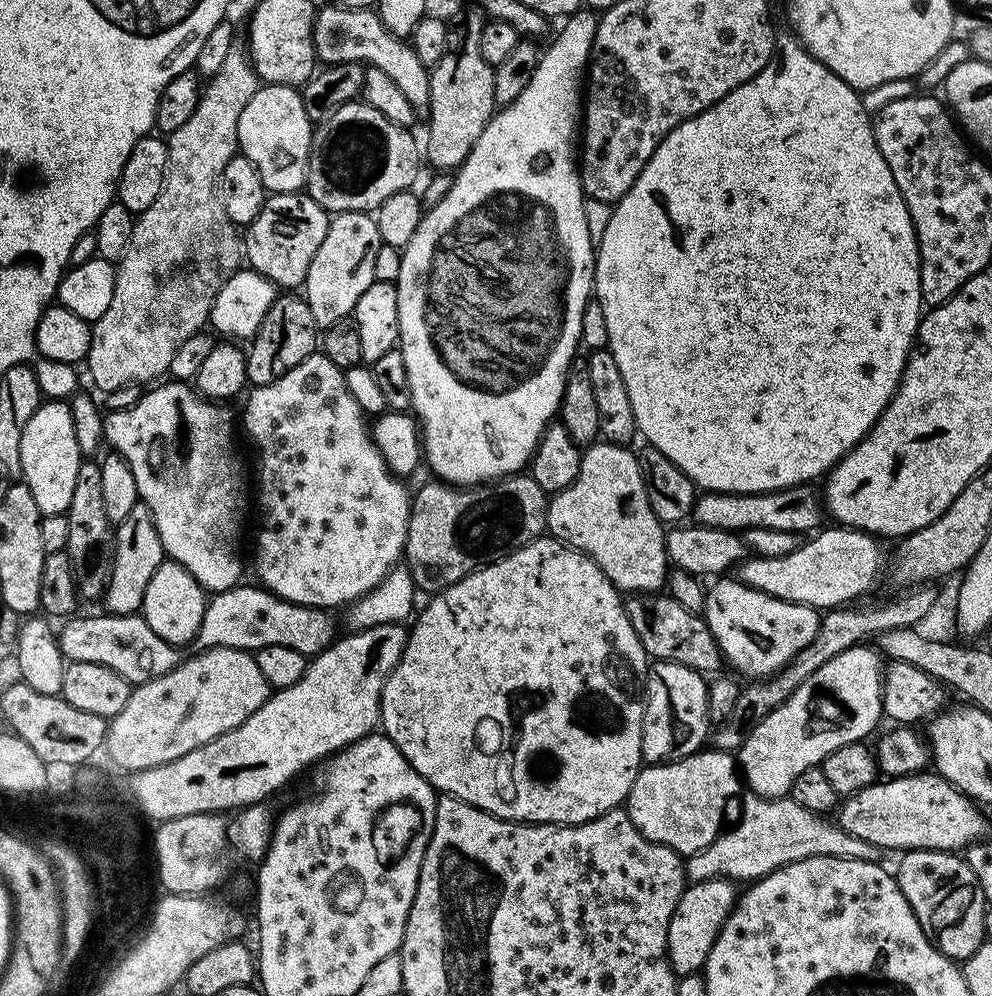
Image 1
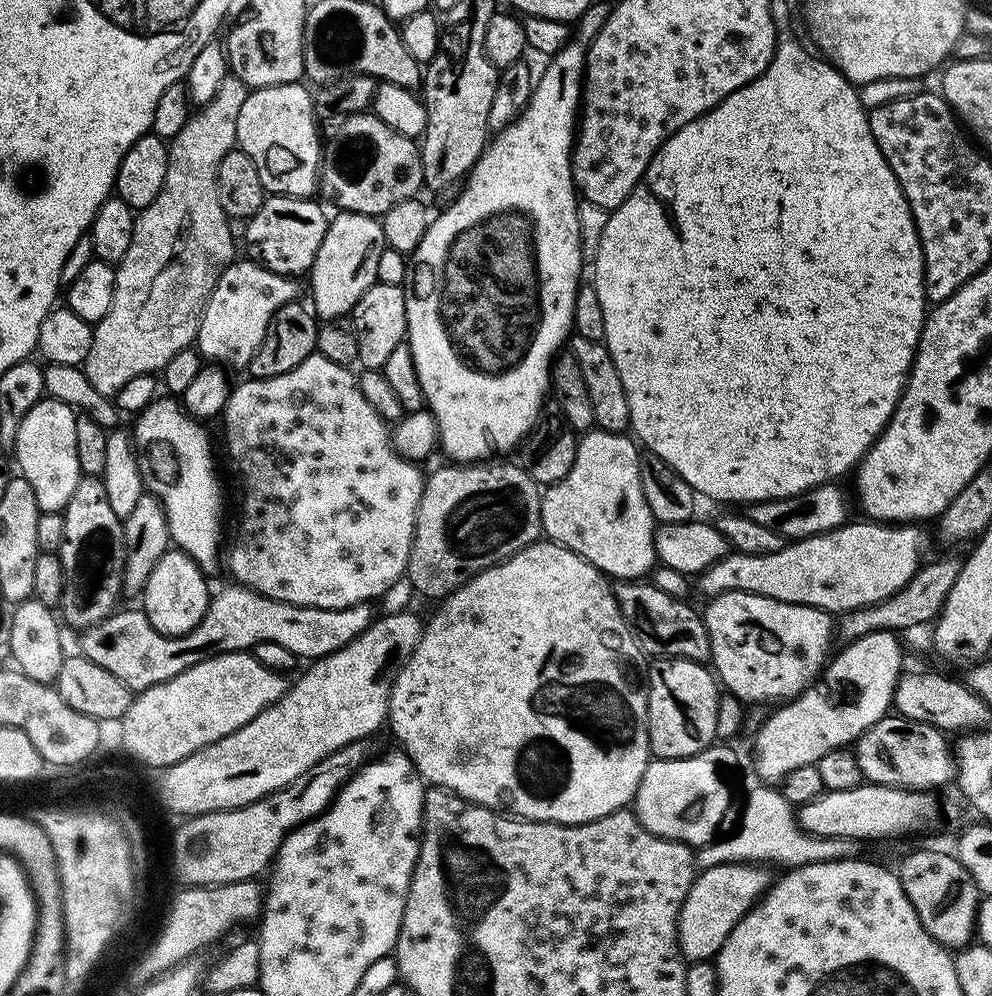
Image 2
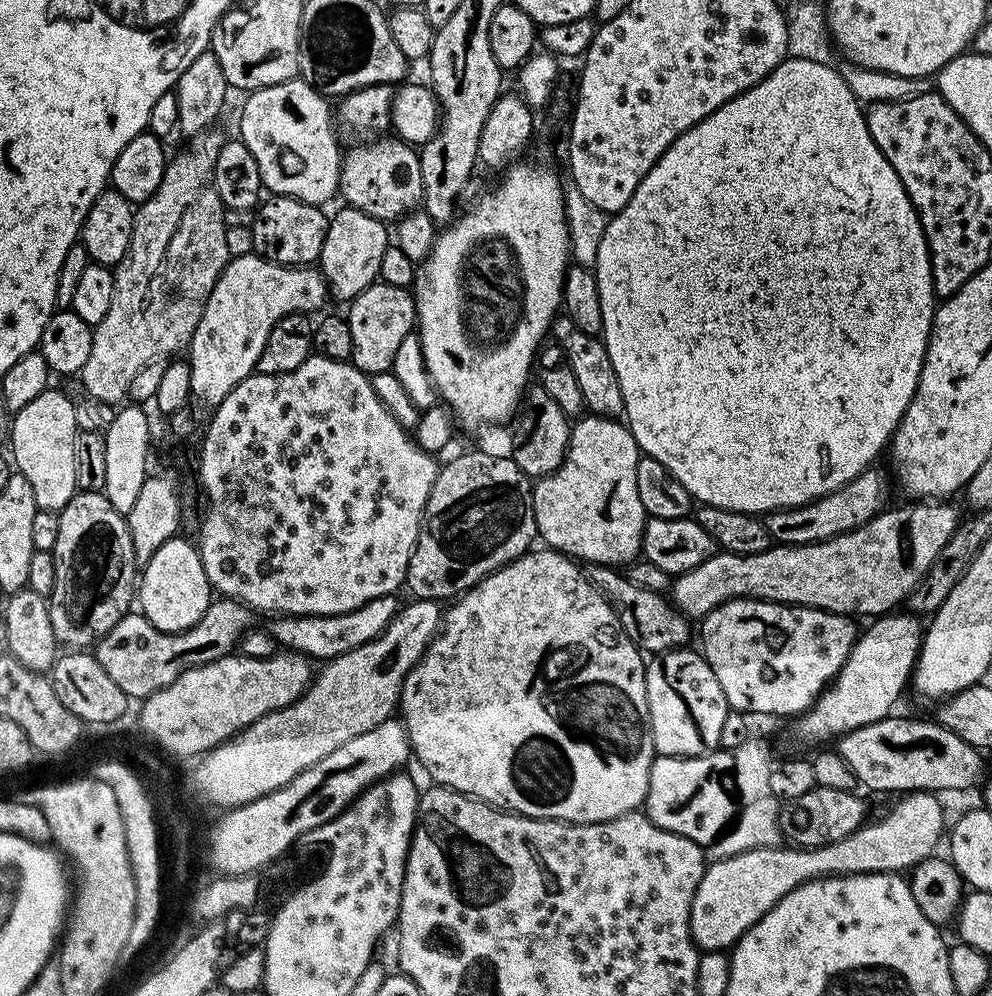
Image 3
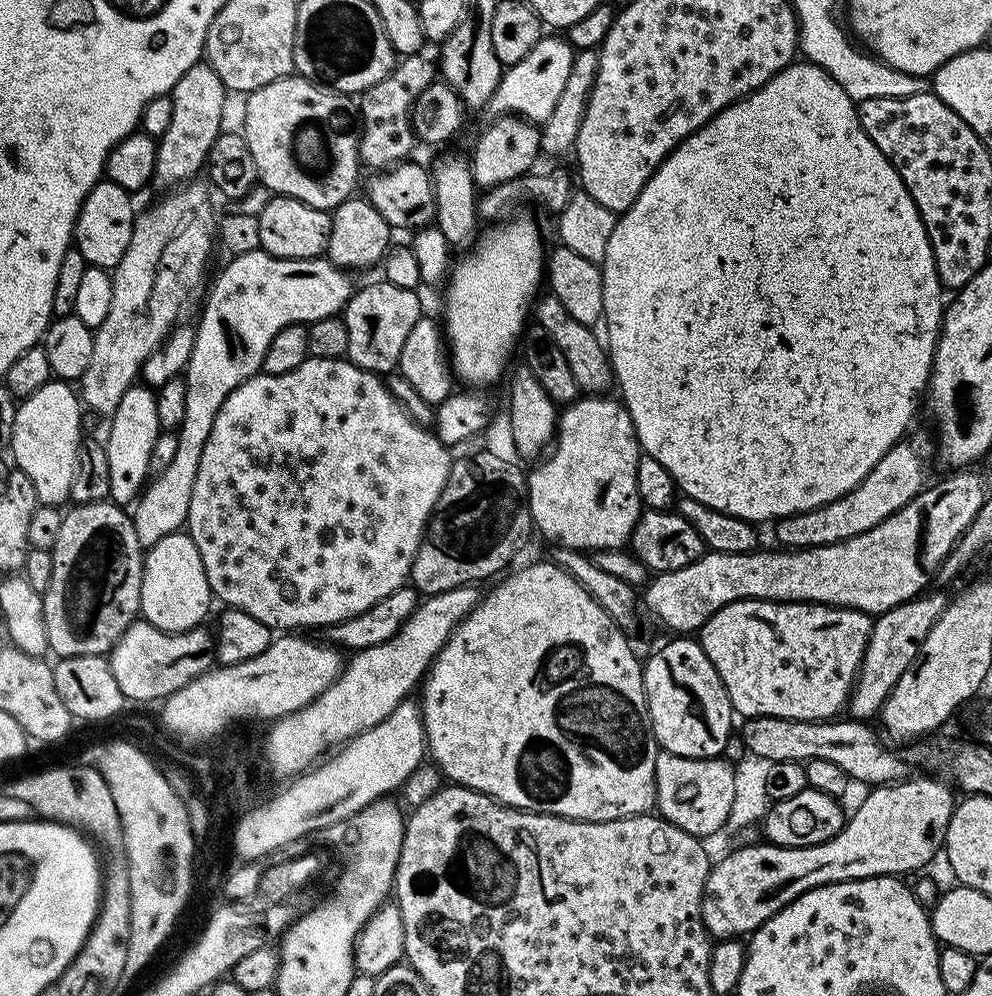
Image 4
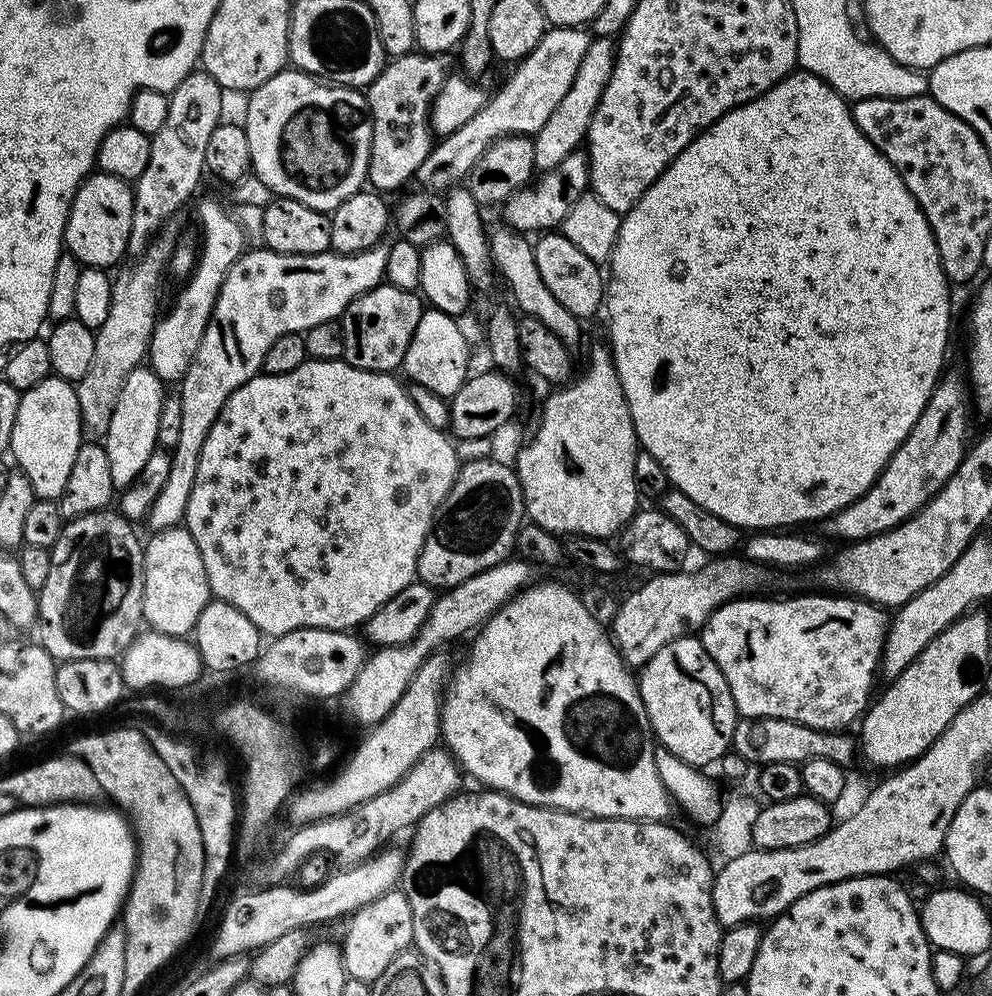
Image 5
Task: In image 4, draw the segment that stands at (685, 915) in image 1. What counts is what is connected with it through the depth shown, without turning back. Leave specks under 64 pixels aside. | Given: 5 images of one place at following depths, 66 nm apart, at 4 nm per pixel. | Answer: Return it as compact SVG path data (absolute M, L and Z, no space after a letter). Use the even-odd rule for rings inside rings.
M920 774L915 778L901 780L895 784L881 784L873 787L872 792L860 804L860 809L856 813L849 815L844 822L844 828L838 830L838 834L834 834L834 838L830 838L826 842L822 842L818 846L802 846L801 848L780 848L777 844L767 842L759 842L760 844L748 844L745 848L740 846L733 847L728 857L722 859L722 862L713 864L706 878L706 886L704 887L704 897L702 898L702 922L706 926L708 935L716 940L730 940L733 938L744 938L756 931L758 926L765 924L774 914L778 914L778 910L782 910L790 902L794 902L794 898L798 898L802 894L806 894L810 890L814 890L823 884L837 884L838 882L846 882L847 880L861 880L862 878L870 878L871 876L894 876L899 877L900 872L916 872L919 868L924 868L938 853L943 849L944 839L946 838L946 830L950 826L950 818L952 817L952 809L954 807L954 799L952 800L953 789L947 783L943 784L943 779L933 778L928 774Z

